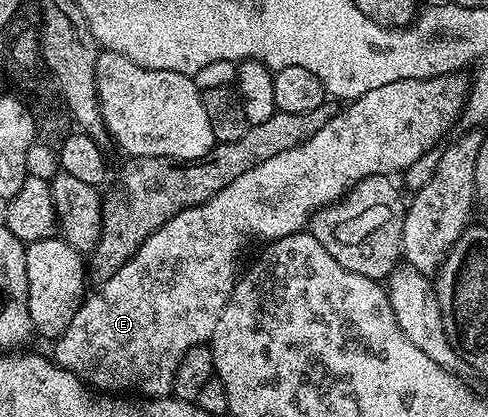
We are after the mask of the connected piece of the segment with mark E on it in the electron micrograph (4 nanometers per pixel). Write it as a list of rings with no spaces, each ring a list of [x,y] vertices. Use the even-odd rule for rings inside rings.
[[[462,71],[445,73],[439,77],[429,77],[428,79],[396,79],[396,83],[388,83],[384,87],[376,87],[376,91],[368,91],[364,95],[360,95],[355,101],[349,102],[343,108],[346,109],[343,113],[335,112],[331,115],[328,123],[324,123],[324,127],[320,127],[320,131],[316,131],[304,143],[300,143],[296,147],[288,147],[288,151],[280,151],[280,155],[272,155],[272,159],[264,159],[264,163],[244,171],[244,175],[240,175],[240,179],[232,179],[232,183],[228,183],[228,187],[224,187],[224,191],[212,195],[212,199],[180,211],[177,215],[165,221],[153,235],[147,237],[146,242],[126,260],[124,267],[120,267],[120,271],[116,271],[116,275],[112,275],[112,279],[108,279],[108,283],[97,286],[83,300],[82,305],[72,319],[72,323],[68,323],[68,327],[53,342],[54,353],[52,352],[52,360],[54,364],[59,365],[61,369],[76,373],[81,381],[86,382],[87,385],[98,391],[130,391],[126,389],[139,389],[142,392],[139,394],[146,399],[171,396],[176,367],[180,363],[180,359],[184,359],[184,355],[192,347],[205,345],[209,342],[210,336],[214,333],[214,324],[220,319],[228,299],[234,293],[234,282],[240,276],[238,248],[241,247],[242,240],[245,237],[263,237],[263,242],[269,243],[271,241],[279,241],[282,237],[287,237],[293,233],[303,232],[309,226],[311,213],[316,212],[317,209],[323,209],[325,205],[331,205],[339,197],[345,197],[346,190],[350,188],[353,182],[360,179],[368,179],[368,175],[390,177],[395,175],[394,173],[400,172],[401,169],[412,168],[453,127],[454,121],[456,125],[456,122],[462,116],[462,110],[466,108],[467,92],[468,77]]]

